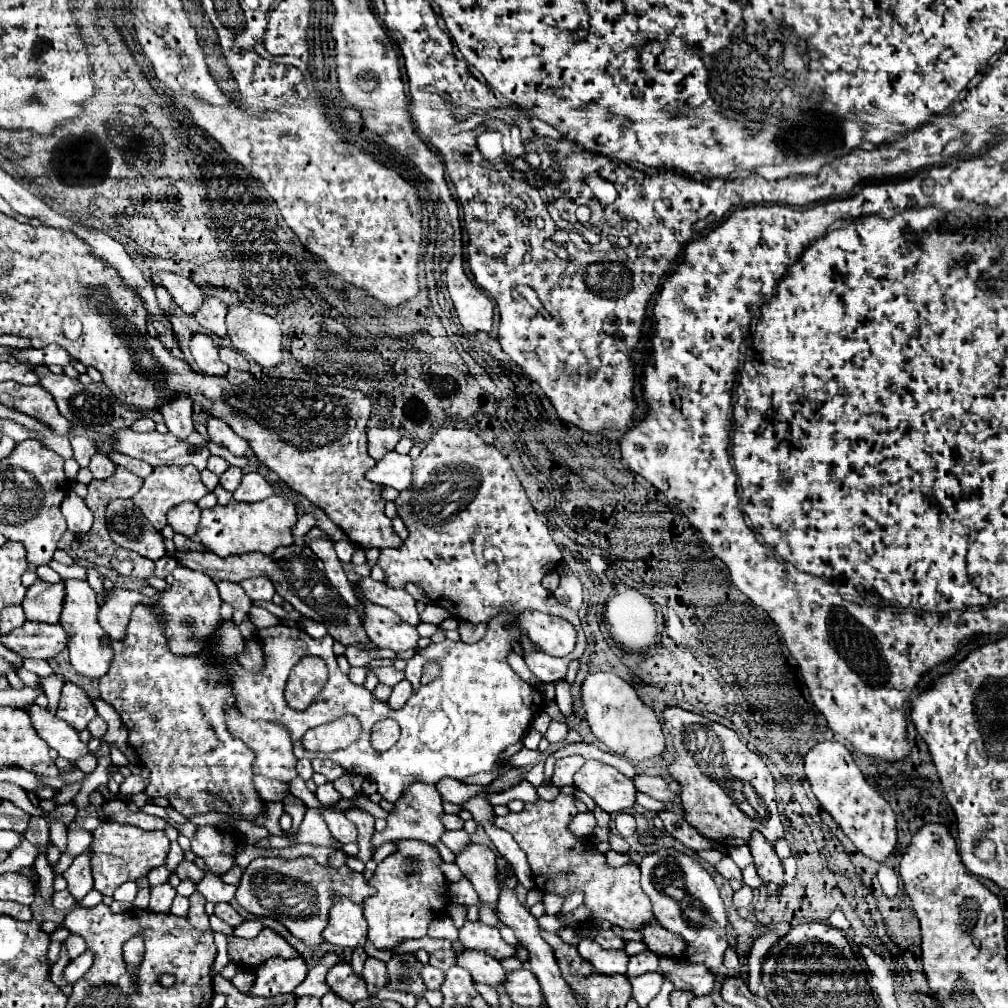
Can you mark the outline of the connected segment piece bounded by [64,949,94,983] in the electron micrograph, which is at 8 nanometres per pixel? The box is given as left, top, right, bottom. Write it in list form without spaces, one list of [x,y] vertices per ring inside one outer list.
[[[86,949],[82,955],[78,955],[74,961],[70,961],[70,965],[64,969],[64,977],[66,977],[70,983],[78,981],[78,979],[90,969],[92,961],[94,961],[94,953],[92,953],[90,949]]]

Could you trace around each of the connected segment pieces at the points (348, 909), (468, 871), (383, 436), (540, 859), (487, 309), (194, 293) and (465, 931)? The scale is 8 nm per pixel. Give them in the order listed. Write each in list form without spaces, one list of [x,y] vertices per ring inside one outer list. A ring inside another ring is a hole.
[[[336,897],[336,905],[330,909],[330,923],[322,933],[324,939],[332,945],[356,951],[366,945],[366,933],[368,929],[362,907],[348,899]]]
[[[468,843],[458,855],[456,865],[472,881],[482,903],[496,909],[496,897],[500,893],[496,881],[496,853],[478,843]]]
[[[368,429],[368,455],[374,459],[384,457],[384,453],[394,449],[400,437],[396,429]]]
[[[558,795],[554,801],[538,801],[526,803],[524,811],[508,813],[506,817],[498,817],[496,825],[508,831],[518,847],[528,855],[530,869],[534,873],[534,881],[538,889],[560,893],[568,897],[574,891],[584,891],[584,905],[592,909],[592,919],[606,919],[612,925],[620,925],[624,929],[638,929],[644,923],[652,923],[652,905],[648,895],[640,887],[640,869],[634,863],[626,863],[622,867],[610,867],[604,861],[602,853],[594,853],[590,839],[574,837],[568,831],[570,819],[576,815],[574,797]]]
[[[453,234],[453,249],[456,249],[450,265],[448,265],[448,291],[452,303],[456,307],[458,319],[466,331],[490,331],[493,325],[494,303],[482,289],[472,283],[464,271],[464,255],[462,237]]]
[[[162,271],[158,273],[160,277],[160,285],[168,289],[168,293],[172,295],[172,299],[178,303],[178,307],[188,313],[188,315],[196,315],[204,303],[204,293],[200,287],[196,287],[190,279],[176,275],[176,273],[168,273]]]
[[[466,921],[464,927],[460,929],[460,943],[464,947],[482,949],[498,961],[502,961],[504,957],[514,957],[516,955],[516,947],[508,945],[500,937],[500,931],[496,927],[488,927],[482,921],[476,921],[476,923]]]

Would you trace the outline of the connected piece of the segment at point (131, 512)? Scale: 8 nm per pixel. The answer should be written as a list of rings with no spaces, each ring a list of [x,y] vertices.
[[[116,499],[108,505],[108,531],[116,545],[134,549],[150,561],[166,557],[162,535],[148,523],[148,519],[132,505],[130,499]]]

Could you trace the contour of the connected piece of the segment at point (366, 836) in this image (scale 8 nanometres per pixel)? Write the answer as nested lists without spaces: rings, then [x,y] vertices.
[[[350,809],[346,813],[346,817],[358,827],[358,845],[360,845],[360,853],[358,859],[360,861],[368,861],[372,859],[374,851],[372,851],[372,835],[374,835],[374,817],[362,809]]]

